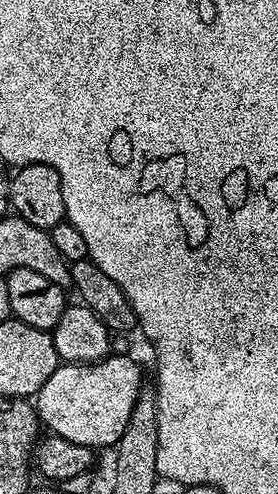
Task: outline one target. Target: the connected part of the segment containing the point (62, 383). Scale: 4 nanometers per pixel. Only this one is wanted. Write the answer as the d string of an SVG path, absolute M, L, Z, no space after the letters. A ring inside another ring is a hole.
M117 352L99 362L71 362L59 364L56 372L48 376L48 384L36 396L39 423L51 435L72 440L91 448L114 448L129 424L133 408L144 393L142 370L130 358Z

